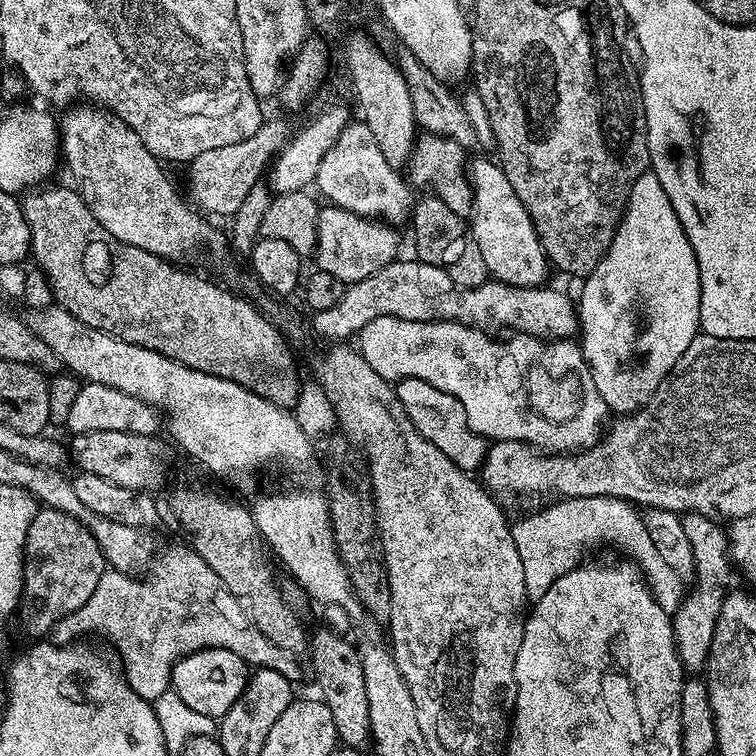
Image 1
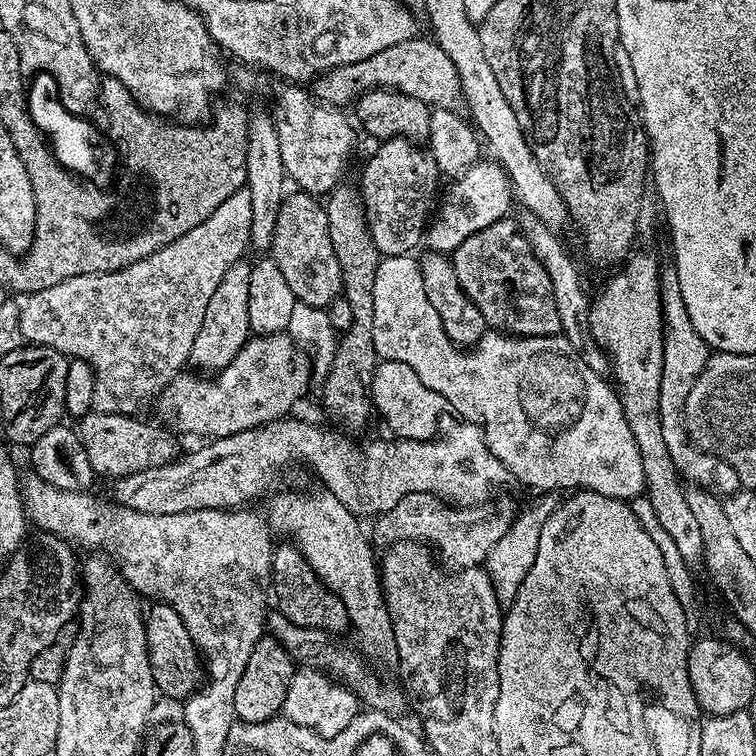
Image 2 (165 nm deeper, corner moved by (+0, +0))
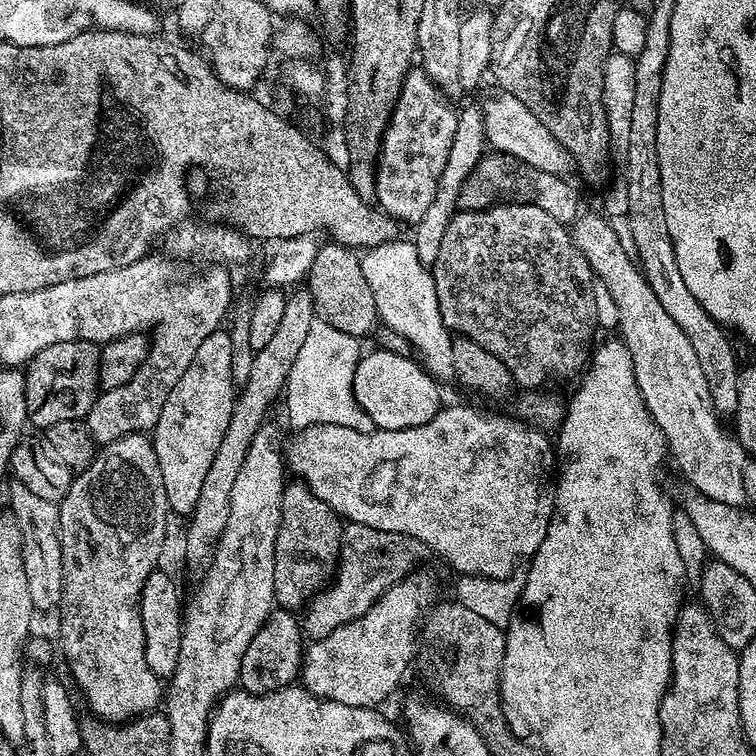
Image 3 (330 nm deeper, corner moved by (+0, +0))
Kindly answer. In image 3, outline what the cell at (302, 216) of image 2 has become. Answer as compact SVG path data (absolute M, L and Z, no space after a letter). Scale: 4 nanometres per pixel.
M335 242L321 243L308 271L306 287L313 296L316 316L330 322L330 326L338 326L338 330L346 330L346 334L357 338L367 337L376 328L378 317L374 294L370 282L366 282L366 274L362 274L360 256L353 249Z

